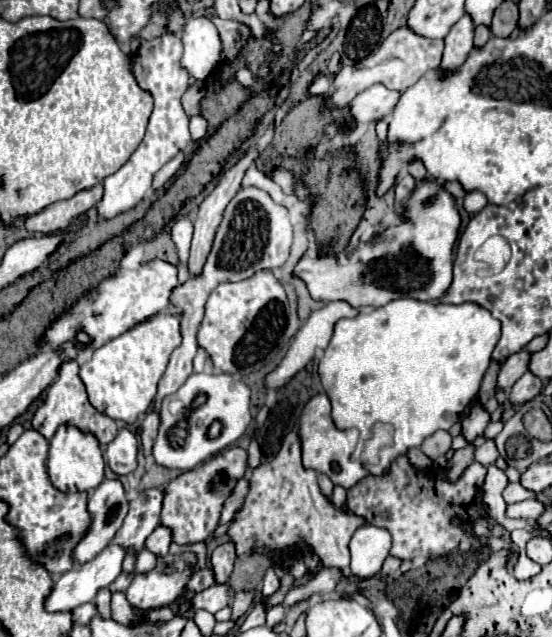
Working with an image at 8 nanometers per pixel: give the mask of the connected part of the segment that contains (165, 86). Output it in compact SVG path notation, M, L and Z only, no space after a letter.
M164 33L156 39L142 41L140 49L132 57L132 73L136 83L148 91L154 99L154 111L150 115L150 123L146 129L146 135L142 143L136 147L136 151L130 155L130 159L110 177L106 177L104 183L104 197L98 203L98 213L102 217L114 217L122 211L132 209L138 201L142 201L148 191L152 189L152 177L154 173L174 159L180 151L190 151L192 137L188 131L188 115L184 113L180 105L180 97L188 89L188 71L180 65L180 51L182 41L178 35Z

